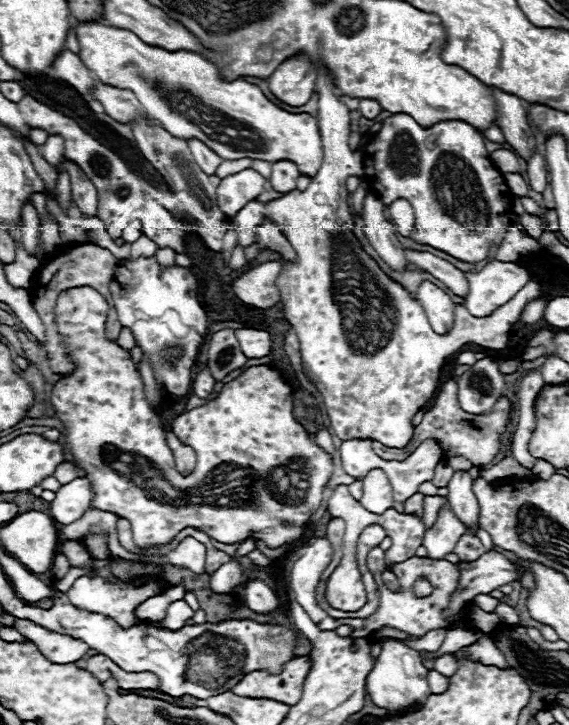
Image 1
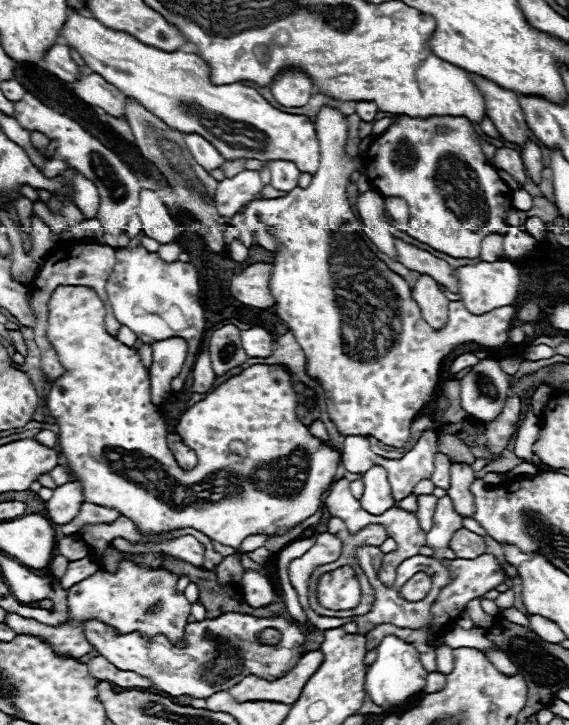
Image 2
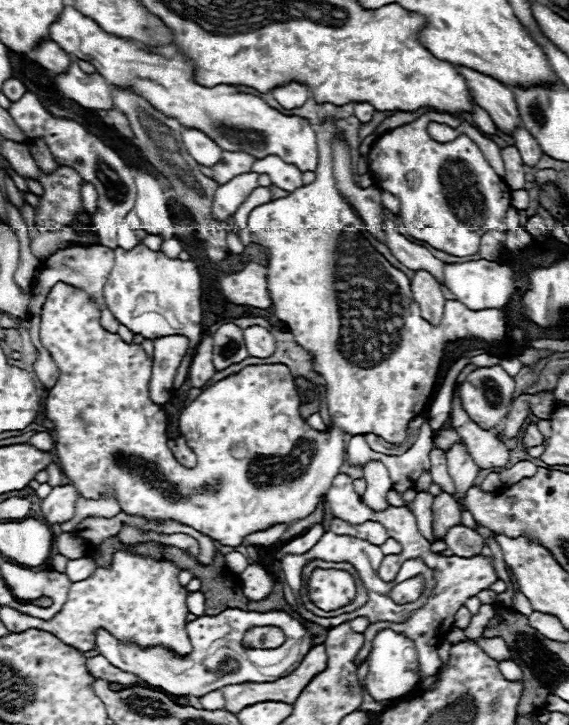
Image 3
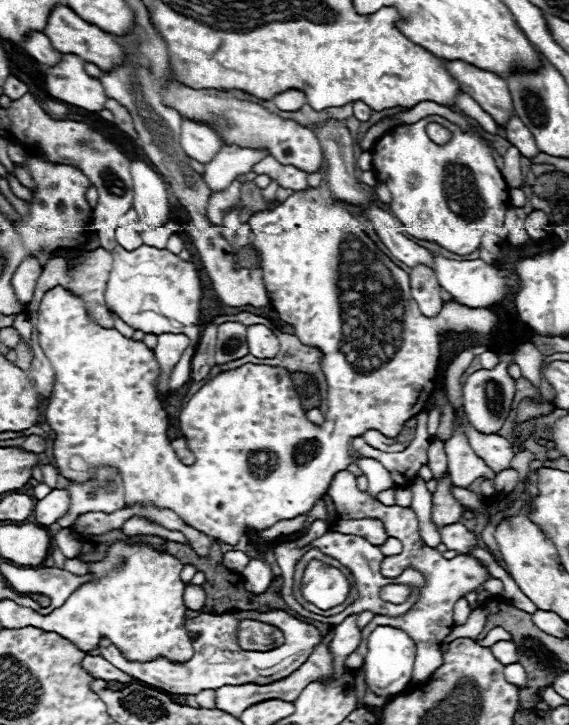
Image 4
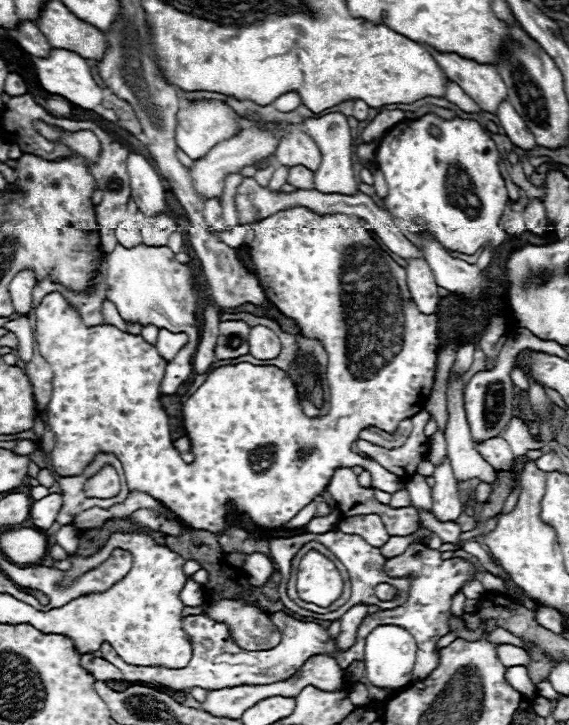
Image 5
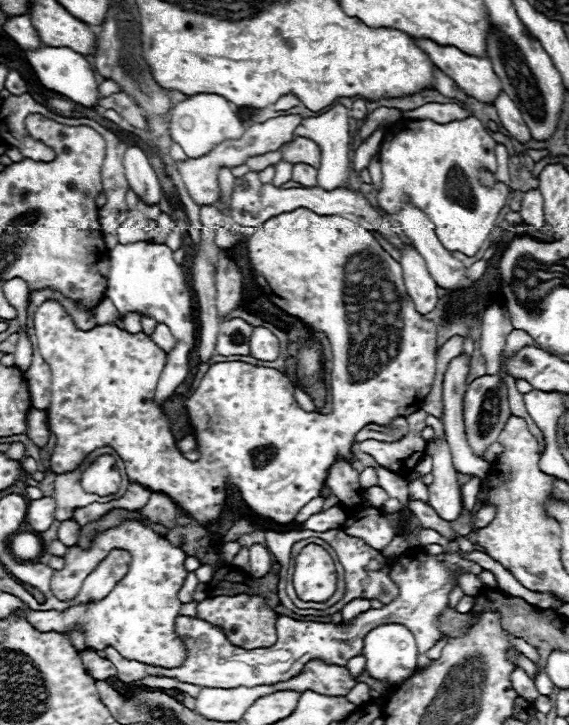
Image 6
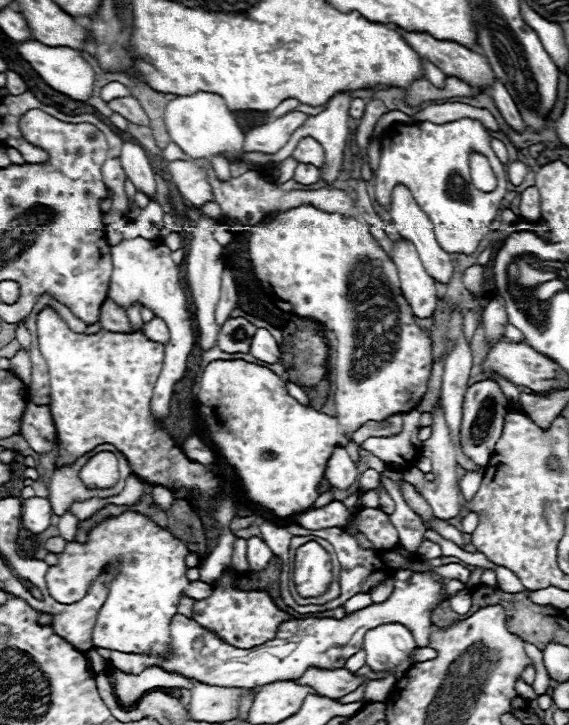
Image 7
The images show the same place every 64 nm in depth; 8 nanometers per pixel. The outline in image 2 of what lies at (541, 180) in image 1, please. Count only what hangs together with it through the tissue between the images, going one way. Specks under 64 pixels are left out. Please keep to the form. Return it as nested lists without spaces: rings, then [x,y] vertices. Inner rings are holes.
[[[528,140],[528,142],[520,148],[520,154],[522,154],[524,166],[526,166],[530,178],[538,184],[538,182],[540,182],[540,172],[542,172],[542,160],[544,160],[542,148],[540,148],[534,140]]]

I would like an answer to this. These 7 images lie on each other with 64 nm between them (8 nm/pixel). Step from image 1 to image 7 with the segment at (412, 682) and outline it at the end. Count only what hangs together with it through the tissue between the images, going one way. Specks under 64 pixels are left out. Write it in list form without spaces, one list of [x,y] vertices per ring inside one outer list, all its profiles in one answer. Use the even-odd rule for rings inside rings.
[[[390,622],[368,630],[362,648],[366,652],[366,664],[372,670],[388,670],[400,678],[412,666],[408,654],[416,648],[416,642],[406,626]]]

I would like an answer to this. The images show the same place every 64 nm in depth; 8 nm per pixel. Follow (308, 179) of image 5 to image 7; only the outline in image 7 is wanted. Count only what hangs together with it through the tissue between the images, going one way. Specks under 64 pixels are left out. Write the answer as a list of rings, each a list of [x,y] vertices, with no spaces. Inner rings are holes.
[[[298,164],[296,172],[294,172],[294,180],[300,184],[316,184],[320,180],[320,168],[312,166],[312,164]]]

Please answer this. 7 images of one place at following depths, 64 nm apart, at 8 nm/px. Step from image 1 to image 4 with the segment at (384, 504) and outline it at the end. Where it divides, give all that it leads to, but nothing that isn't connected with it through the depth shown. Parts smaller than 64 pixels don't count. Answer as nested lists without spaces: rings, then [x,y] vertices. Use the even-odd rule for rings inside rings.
[[[322,186],[322,188],[308,188],[304,192],[294,192],[286,202],[282,204],[276,204],[272,210],[266,210],[266,212],[260,212],[256,216],[252,216],[248,220],[248,226],[252,228],[254,232],[254,250],[258,252],[260,256],[260,270],[262,270],[262,276],[264,276],[264,286],[266,286],[266,292],[270,296],[270,302],[272,306],[276,308],[278,316],[292,324],[294,326],[294,334],[300,338],[300,342],[308,344],[308,346],[318,346],[324,354],[324,360],[322,360],[322,372],[326,376],[326,382],[328,382],[328,412],[326,412],[326,420],[318,426],[316,430],[316,424],[310,422],[306,418],[306,414],[302,412],[302,404],[298,402],[298,392],[294,390],[294,384],[290,380],[290,372],[286,368],[280,368],[280,366],[258,366],[258,364],[244,364],[240,368],[234,368],[234,370],[226,370],[224,374],[218,374],[214,376],[212,380],[208,380],[186,404],[186,410],[182,410],[182,432],[184,432],[184,438],[188,440],[188,448],[192,450],[192,454],[196,456],[196,462],[192,466],[184,466],[180,462],[180,458],[176,456],[176,452],[172,450],[170,446],[170,440],[166,436],[166,428],[168,428],[168,420],[166,420],[166,410],[162,408],[162,402],[158,398],[158,392],[156,392],[156,384],[158,384],[158,378],[160,378],[160,364],[154,356],[154,350],[150,350],[142,340],[132,340],[132,338],[126,338],[122,336],[118,330],[114,328],[102,328],[98,326],[96,322],[92,322],[84,310],[84,302],[76,296],[72,296],[70,292],[66,292],[64,288],[56,286],[52,290],[48,290],[44,294],[44,300],[38,308],[38,324],[36,324],[36,330],[38,330],[38,342],[40,342],[40,348],[44,352],[44,356],[48,356],[54,372],[56,372],[56,382],[54,382],[54,390],[48,398],[48,406],[46,406],[46,422],[50,424],[50,428],[54,430],[56,434],[56,440],[54,440],[54,466],[58,468],[58,472],[68,478],[68,480],[74,480],[74,482],[86,482],[86,480],[92,480],[94,478],[94,470],[96,466],[100,464],[108,464],[108,466],[118,466],[120,468],[120,474],[122,474],[122,482],[124,482],[124,498],[126,498],[126,506],[128,504],[134,504],[134,502],[152,502],[154,506],[158,508],[168,508],[172,512],[176,512],[188,526],[196,528],[198,532],[204,532],[216,540],[222,540],[226,544],[236,544],[240,540],[240,536],[252,528],[252,530],[266,530],[270,526],[274,526],[276,522],[280,520],[290,520],[290,518],[296,518],[298,514],[304,514],[304,512],[310,512],[312,506],[326,494],[332,478],[336,472],[344,470],[346,466],[350,466],[352,461],[355,460],[357,465],[362,468],[362,472],[368,476],[368,489],[367,492],[371,496],[376,496],[378,492],[382,490],[394,490],[396,484],[390,476],[390,472],[376,460],[372,458],[355,458],[350,455],[350,442],[352,438],[364,434],[366,430],[374,428],[382,434],[386,432],[392,432],[392,438],[396,438],[402,430],[402,424],[420,414],[424,408],[426,408],[426,402],[430,398],[430,394],[434,392],[434,382],[436,382],[436,370],[438,370],[438,358],[440,358],[440,334],[442,332],[480,332],[480,334],[490,334],[496,330],[496,324],[498,324],[498,318],[486,310],[486,308],[466,308],[458,302],[448,302],[444,304],[442,312],[434,318],[426,318],[420,314],[418,306],[412,302],[412,296],[410,296],[410,280],[408,280],[408,274],[398,268],[370,238],[368,234],[364,232],[360,220],[356,216],[352,216],[350,212],[342,210],[340,204],[334,204],[332,202],[334,194]],[[306,212],[306,214],[304,214]],[[316,244],[316,246],[314,246]],[[312,260],[316,260],[316,268],[308,266],[312,264]],[[356,370],[356,374],[354,374]],[[316,430],[316,432],[314,432]]]

